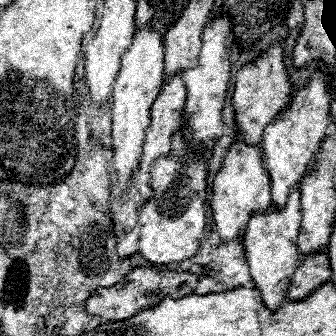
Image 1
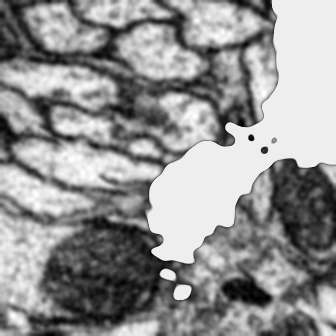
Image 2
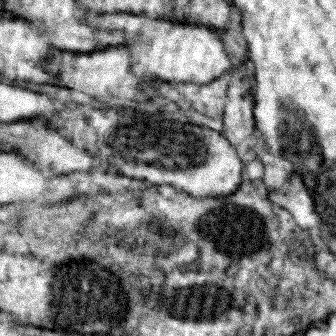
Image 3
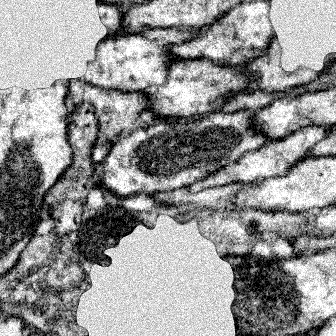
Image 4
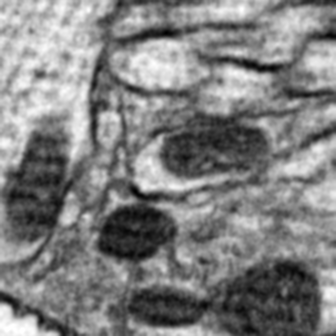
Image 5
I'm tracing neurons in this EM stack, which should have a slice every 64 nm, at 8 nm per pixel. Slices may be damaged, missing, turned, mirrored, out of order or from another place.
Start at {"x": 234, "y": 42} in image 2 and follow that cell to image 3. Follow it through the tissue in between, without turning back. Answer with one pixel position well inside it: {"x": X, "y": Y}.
{"x": 168, "y": 51}

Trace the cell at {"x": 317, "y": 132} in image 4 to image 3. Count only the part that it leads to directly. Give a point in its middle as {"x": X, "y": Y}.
{"x": 53, "y": 156}

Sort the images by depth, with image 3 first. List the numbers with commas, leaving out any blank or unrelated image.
3, 5, 4, 1, 2

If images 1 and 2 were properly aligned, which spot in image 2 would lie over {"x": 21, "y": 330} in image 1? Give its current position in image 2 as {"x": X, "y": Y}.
{"x": 274, "y": 277}

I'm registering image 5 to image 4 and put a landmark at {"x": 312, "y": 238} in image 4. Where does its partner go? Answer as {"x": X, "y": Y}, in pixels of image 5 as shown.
{"x": 332, "y": 243}

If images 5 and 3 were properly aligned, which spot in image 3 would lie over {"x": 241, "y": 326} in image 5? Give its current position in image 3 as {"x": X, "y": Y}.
{"x": 126, "y": 321}

